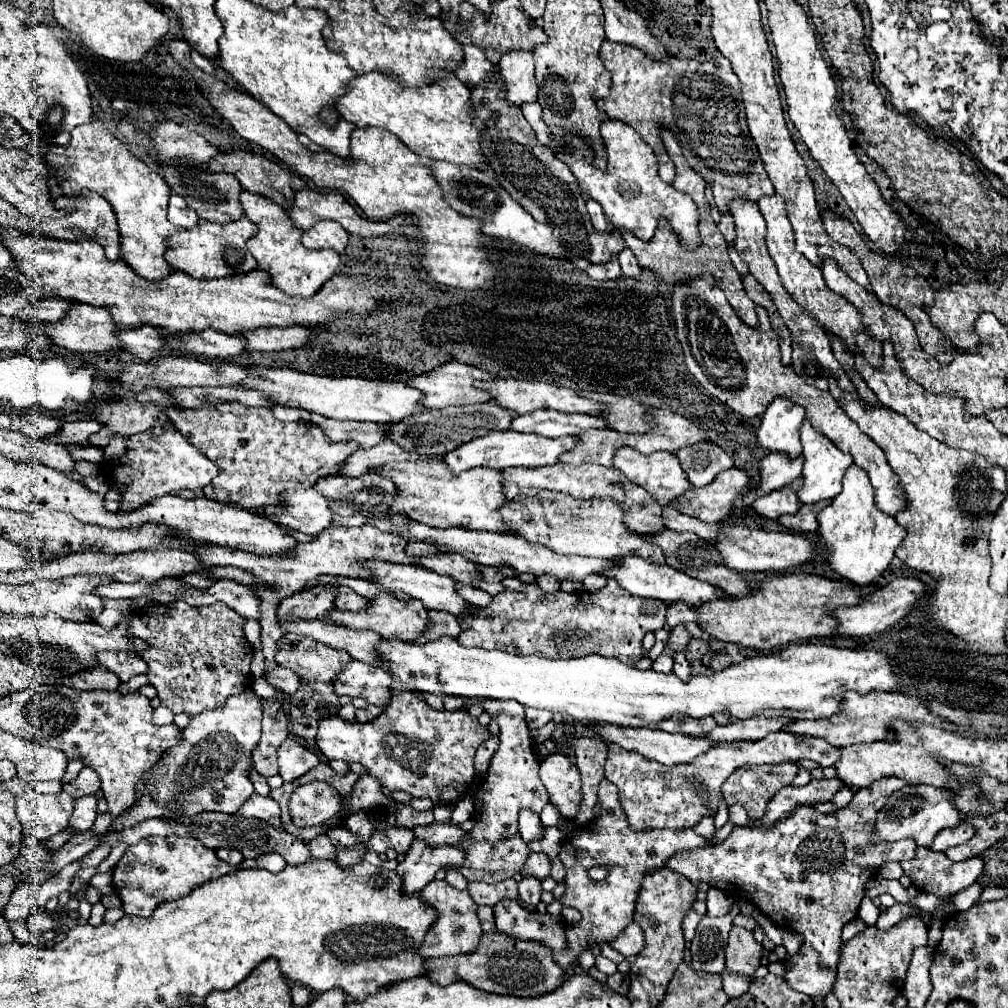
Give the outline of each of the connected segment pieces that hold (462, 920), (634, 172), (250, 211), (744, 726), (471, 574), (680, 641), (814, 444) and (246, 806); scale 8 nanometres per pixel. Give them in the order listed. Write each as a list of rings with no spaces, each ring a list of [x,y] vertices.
[[[431,881],[427,887],[419,891],[423,903],[429,903],[437,911],[437,921],[429,927],[423,943],[419,945],[419,955],[429,957],[447,957],[447,955],[463,955],[473,953],[481,939],[481,925],[477,919],[477,905],[467,891],[453,889],[447,881]]]
[[[607,119],[601,125],[601,137],[609,155],[607,171],[593,167],[593,153],[585,141],[575,137],[573,133],[563,133],[559,127],[551,127],[551,145],[549,149],[559,157],[563,163],[569,165],[571,173],[577,177],[581,193],[589,195],[597,203],[601,203],[605,215],[615,225],[621,225],[629,229],[635,237],[649,241],[659,225],[659,219],[663,217],[671,231],[679,237],[679,243],[683,243],[683,249],[695,249],[699,247],[699,213],[695,209],[695,203],[685,193],[673,189],[661,177],[657,175],[657,159],[653,149],[639,137],[635,129],[631,129],[627,123],[611,121]]]
[[[247,191],[241,193],[241,205],[245,209],[247,219],[259,227],[259,233],[247,241],[247,249],[257,259],[259,267],[269,273],[275,287],[283,289],[287,295],[311,297],[321,289],[325,281],[329,281],[337,273],[341,265],[341,255],[333,249],[305,249],[301,243],[303,231],[291,223],[287,211],[281,205]]]
[[[751,717],[743,721],[733,721],[727,727],[715,727],[707,735],[703,735],[709,741],[757,741],[767,737],[773,731],[781,731],[783,725],[791,721],[767,721],[765,717]]]
[[[433,553],[433,555],[421,555],[419,565],[425,569],[431,569],[435,573],[447,573],[455,581],[461,583],[479,583],[481,573],[477,571],[475,563],[467,561],[465,557],[459,557],[457,553]]]
[[[677,625],[675,629],[669,631],[669,639],[667,639],[667,645],[673,647],[675,651],[685,651],[687,643],[691,641],[691,635],[687,633],[687,629],[683,625]]]
[[[805,421],[799,429],[799,437],[801,437],[801,445],[803,445],[803,485],[797,491],[799,501],[803,501],[803,505],[807,503],[817,503],[823,499],[835,499],[841,493],[841,479],[847,471],[849,465],[853,465],[851,455],[843,453],[839,449],[835,449],[835,445],[831,441],[827,441],[827,437],[821,437],[821,433],[815,433],[815,429],[811,429],[811,423]]]
[[[253,793],[243,803],[243,809],[239,809],[239,815],[243,815],[243,817],[257,817],[261,821],[271,823],[275,829],[281,829],[281,807],[271,797],[259,797],[257,793]]]

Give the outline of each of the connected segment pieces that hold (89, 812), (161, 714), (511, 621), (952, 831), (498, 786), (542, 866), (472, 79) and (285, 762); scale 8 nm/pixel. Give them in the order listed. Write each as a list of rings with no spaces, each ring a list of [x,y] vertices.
[[[85,795],[75,799],[75,807],[73,807],[73,815],[69,819],[69,831],[77,833],[77,831],[87,831],[93,827],[97,817],[97,799],[95,795]]]
[[[157,707],[157,709],[153,711],[153,723],[155,723],[155,725],[169,725],[169,723],[173,723],[173,713],[171,713],[171,709],[167,709],[167,707]]]
[[[615,579],[597,593],[545,593],[535,583],[525,583],[523,591],[503,589],[487,607],[471,605],[467,615],[459,615],[461,633],[457,641],[467,647],[501,649],[513,655],[539,655],[547,659],[573,659],[591,653],[615,657],[625,665],[635,665],[641,657],[641,639],[647,631],[665,625],[667,605],[663,601],[635,597],[619,587]]]
[[[961,821],[961,823],[957,823],[955,827],[941,829],[941,831],[937,833],[931,849],[935,849],[935,851],[945,851],[945,849],[949,849],[949,847],[955,847],[955,845],[961,845],[961,843],[969,841],[973,835],[975,835],[975,827],[969,825],[969,823],[965,823],[965,821]]]
[[[481,701],[479,705],[499,725],[499,747],[489,761],[483,785],[475,793],[475,827],[467,833],[467,837],[471,837],[471,841],[499,841],[517,833],[519,809],[527,807],[541,813],[541,809],[549,803],[549,797],[539,781],[539,759],[533,753],[533,741],[529,739],[523,705],[517,701]]]
[[[529,853],[521,875],[523,877],[535,877],[535,879],[545,879],[551,871],[551,861],[545,853]]]
[[[465,45],[463,51],[465,51],[465,61],[463,61],[463,67],[459,67],[455,71],[455,75],[471,89],[477,81],[481,83],[483,77],[489,79],[493,75],[493,71],[497,69],[497,65],[487,61],[485,51],[475,45]]]
[[[285,739],[279,747],[279,775],[283,781],[295,781],[319,763],[319,755],[299,741]]]

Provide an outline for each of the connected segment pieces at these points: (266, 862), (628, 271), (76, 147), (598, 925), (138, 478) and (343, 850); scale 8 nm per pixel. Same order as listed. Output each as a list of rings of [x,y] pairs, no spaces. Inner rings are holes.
[[[179,835],[147,837],[141,839],[137,845],[131,845],[127,853],[121,857],[117,869],[113,869],[113,885],[123,901],[125,913],[149,917],[155,911],[155,907],[159,907],[161,903],[179,899],[189,891],[201,887],[203,883],[219,879],[237,869],[267,869],[279,873],[285,865],[287,863],[281,855],[265,853],[255,859],[245,859],[239,867],[235,867],[235,865],[221,863],[213,849],[201,847],[199,841],[195,841],[193,837],[179,837]]]
[[[625,249],[623,255],[619,255],[619,265],[621,265],[623,277],[629,277],[629,279],[639,279],[639,277],[641,277],[641,271],[643,271],[643,269],[639,267],[635,255],[633,255],[629,249]]]
[[[91,121],[87,125],[79,125],[71,133],[71,143],[67,147],[53,147],[53,153],[47,155],[47,163],[59,169],[73,169],[83,174],[57,174],[60,178],[59,187],[67,196],[88,189],[105,197],[115,215],[119,225],[119,247],[121,259],[131,265],[131,269],[139,277],[147,277],[147,281],[165,279],[173,267],[165,261],[167,239],[181,231],[179,227],[171,225],[167,219],[167,201],[171,195],[169,185],[163,181],[157,171],[139,161],[117,137],[113,137],[101,121]]]
[[[607,779],[601,781],[597,795],[601,803],[601,815],[595,817],[595,821],[589,823],[585,829],[579,827],[569,831],[559,849],[559,859],[563,861],[566,871],[564,878],[566,890],[560,901],[563,906],[573,907],[581,913],[579,923],[565,923],[567,949],[553,953],[553,961],[563,971],[577,965],[583,949],[589,949],[595,943],[599,945],[613,941],[633,921],[635,899],[645,871],[663,867],[667,857],[671,857],[671,853],[711,845],[711,841],[695,835],[693,829],[685,829],[681,833],[671,829],[645,829],[645,831],[631,829],[627,815],[619,803],[619,789],[615,783]],[[593,865],[607,865],[609,867],[607,879],[591,881],[587,877],[587,871]]]
[[[171,423],[165,425],[163,435],[137,433],[127,437],[125,453],[101,463],[101,471],[111,479],[111,485],[121,495],[121,509],[135,511],[161,495],[191,497],[201,493],[205,485],[217,475],[217,465],[199,453]]]
[[[355,845],[355,847],[337,847],[337,865],[345,867],[345,865],[355,865],[363,859],[363,855],[367,853],[365,845]]]

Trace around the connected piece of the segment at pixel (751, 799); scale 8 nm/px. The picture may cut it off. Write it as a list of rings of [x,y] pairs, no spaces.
[[[787,761],[783,765],[747,765],[747,767],[739,767],[723,783],[723,799],[725,799],[725,803],[729,807],[735,805],[735,803],[743,805],[747,815],[749,815],[749,819],[751,821],[759,821],[767,813],[767,803],[771,801],[771,797],[781,787],[790,785],[798,771],[797,763],[791,763],[791,761]]]

